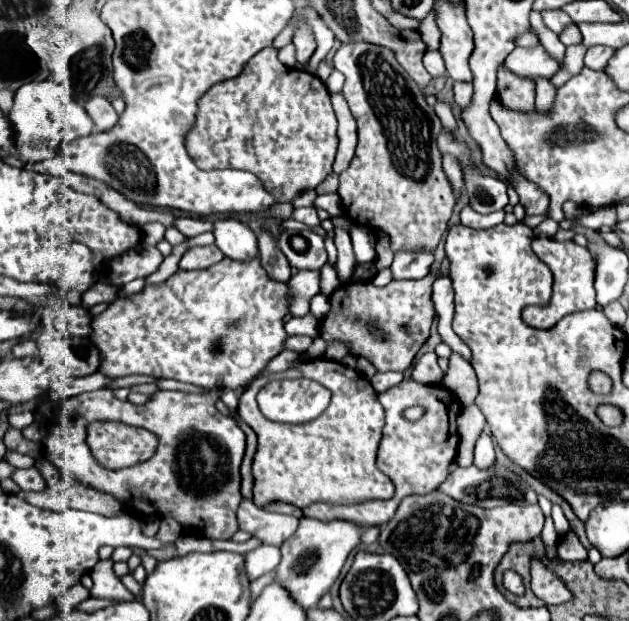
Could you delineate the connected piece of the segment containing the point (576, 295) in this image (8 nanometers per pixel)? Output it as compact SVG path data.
M534 238L532 250L550 268L550 272L554 276L554 292L552 292L552 298L550 298L548 306L544 306L544 308L528 306L528 308L522 310L522 320L528 326L548 330L548 328L556 326L556 322L562 320L566 314L580 312L580 310L596 306L594 276L592 276L592 256L588 254L588 250L584 246L578 246L574 242L554 242L550 238Z

